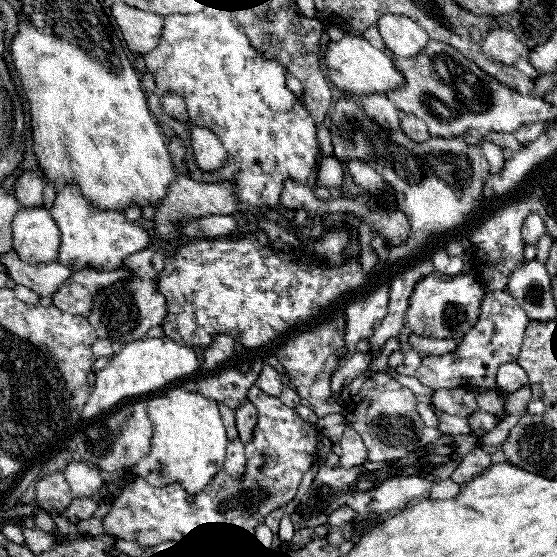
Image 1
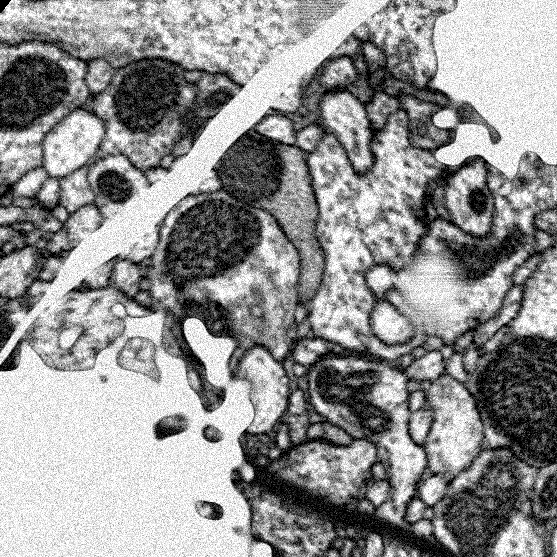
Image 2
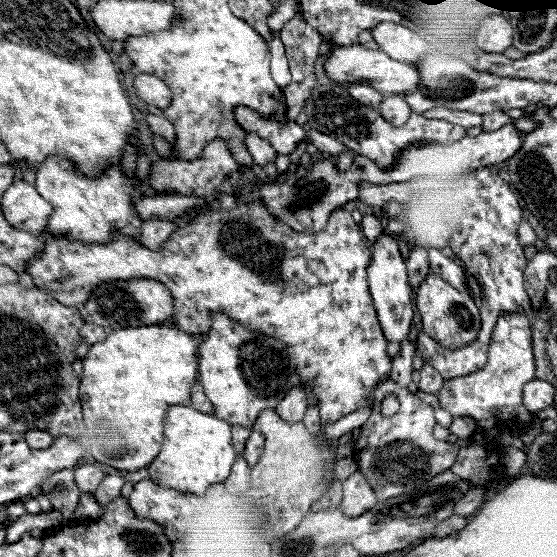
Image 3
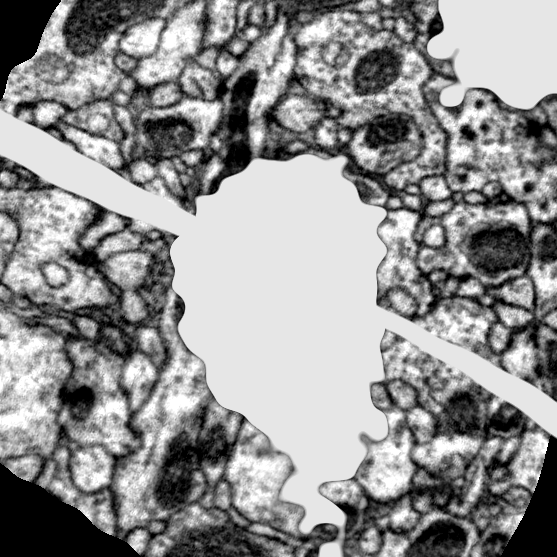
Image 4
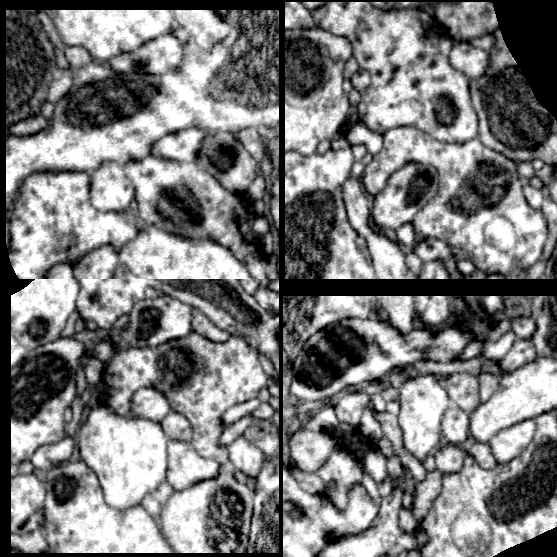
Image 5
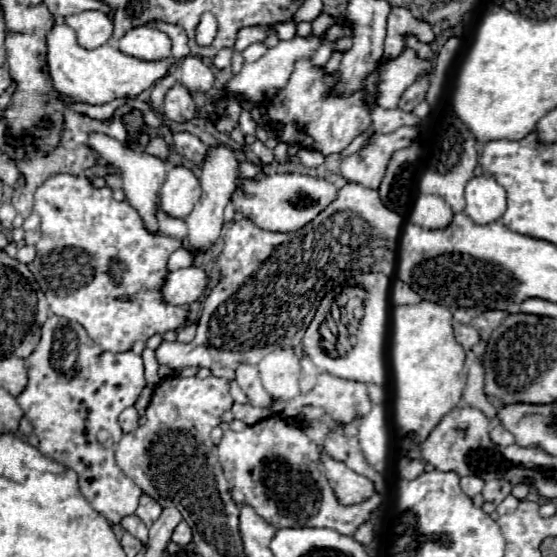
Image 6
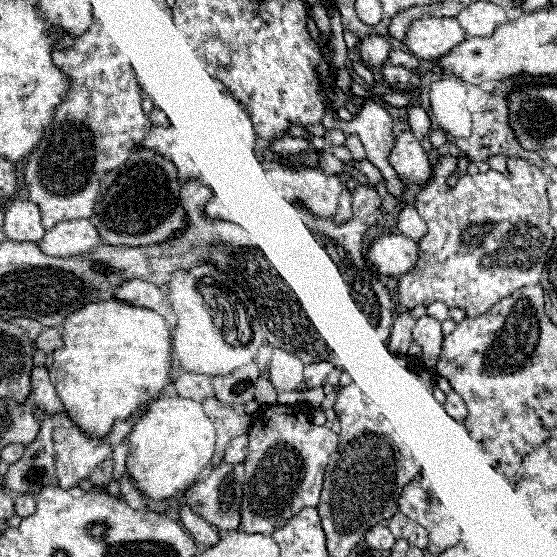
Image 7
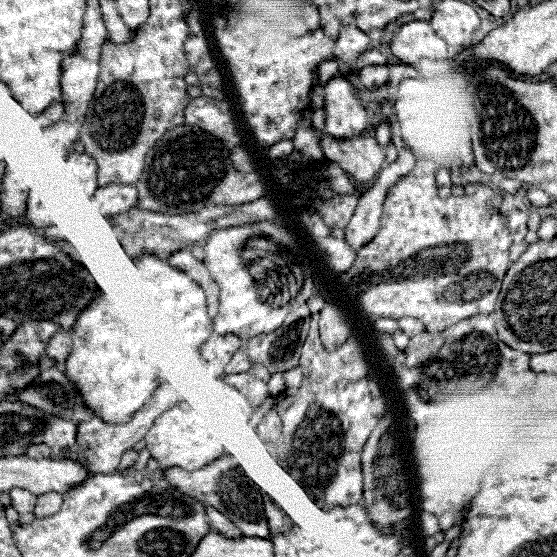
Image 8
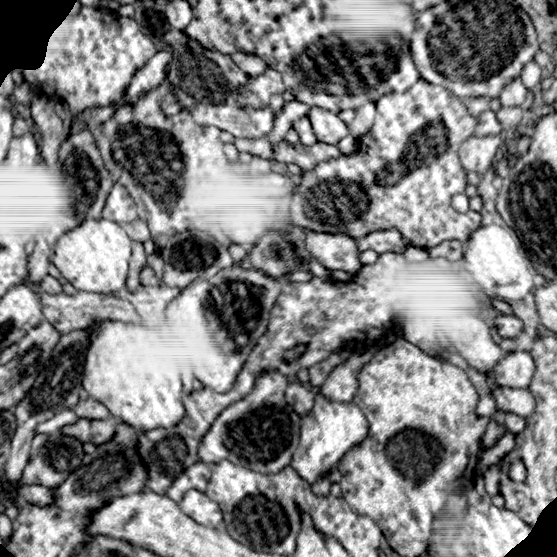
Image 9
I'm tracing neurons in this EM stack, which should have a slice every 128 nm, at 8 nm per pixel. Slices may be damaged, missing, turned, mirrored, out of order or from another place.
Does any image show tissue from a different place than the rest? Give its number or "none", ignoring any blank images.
2

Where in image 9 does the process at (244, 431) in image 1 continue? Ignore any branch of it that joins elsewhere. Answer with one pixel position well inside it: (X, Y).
(119, 205)

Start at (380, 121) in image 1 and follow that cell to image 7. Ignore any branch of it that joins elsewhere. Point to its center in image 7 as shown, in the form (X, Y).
(375, 50)

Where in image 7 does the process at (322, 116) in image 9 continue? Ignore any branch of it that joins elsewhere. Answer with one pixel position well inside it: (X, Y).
(428, 333)

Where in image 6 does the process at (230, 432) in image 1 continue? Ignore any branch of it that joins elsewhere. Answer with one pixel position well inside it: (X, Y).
(345, 400)

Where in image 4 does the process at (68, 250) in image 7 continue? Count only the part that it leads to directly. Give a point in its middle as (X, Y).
(140, 375)

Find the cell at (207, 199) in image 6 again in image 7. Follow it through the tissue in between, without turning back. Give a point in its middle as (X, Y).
(373, 127)

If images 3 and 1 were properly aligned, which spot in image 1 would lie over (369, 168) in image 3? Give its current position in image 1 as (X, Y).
(397, 203)

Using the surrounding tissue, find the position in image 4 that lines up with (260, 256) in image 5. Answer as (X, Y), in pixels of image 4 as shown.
(24, 311)

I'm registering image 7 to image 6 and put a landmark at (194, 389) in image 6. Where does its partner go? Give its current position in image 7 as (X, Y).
(356, 395)

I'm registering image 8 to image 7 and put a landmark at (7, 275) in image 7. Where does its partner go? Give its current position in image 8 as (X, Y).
(23, 269)

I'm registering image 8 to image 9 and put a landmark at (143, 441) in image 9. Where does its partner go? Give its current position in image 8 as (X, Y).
(67, 281)

